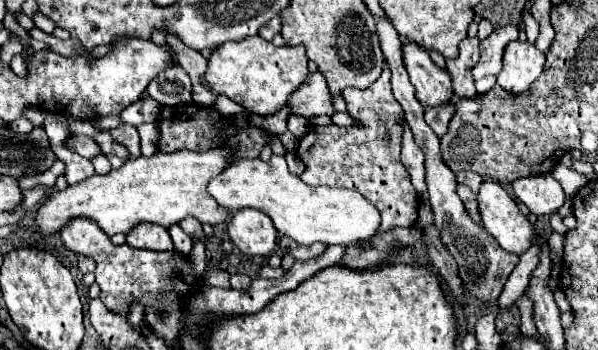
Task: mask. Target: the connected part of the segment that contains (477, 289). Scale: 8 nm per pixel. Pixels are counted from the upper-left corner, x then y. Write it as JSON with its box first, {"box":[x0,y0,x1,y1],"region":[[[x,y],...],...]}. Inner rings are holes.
{"box":[376,16,518,302],"region":[[[386,16],[378,18],[376,32],[378,32],[378,38],[380,38],[380,48],[384,52],[384,62],[388,64],[388,68],[392,72],[394,98],[404,108],[404,118],[410,124],[410,130],[414,132],[416,142],[426,152],[426,172],[428,172],[426,174],[426,184],[428,184],[430,204],[432,204],[432,210],[434,210],[434,226],[440,230],[442,242],[446,244],[446,248],[450,250],[454,260],[458,262],[458,272],[460,272],[460,278],[462,278],[466,290],[470,290],[480,300],[492,302],[492,300],[496,300],[500,296],[506,278],[510,276],[510,272],[518,264],[518,256],[510,254],[510,252],[504,252],[496,244],[496,240],[488,232],[484,232],[480,226],[476,226],[472,222],[472,218],[466,214],[464,204],[456,194],[456,176],[446,168],[446,164],[440,158],[440,138],[424,122],[424,118],[422,118],[424,106],[416,100],[414,88],[412,88],[412,84],[408,80],[408,72],[406,72],[404,62],[402,62],[400,34],[396,32],[396,28],[392,28],[392,22]]]}

